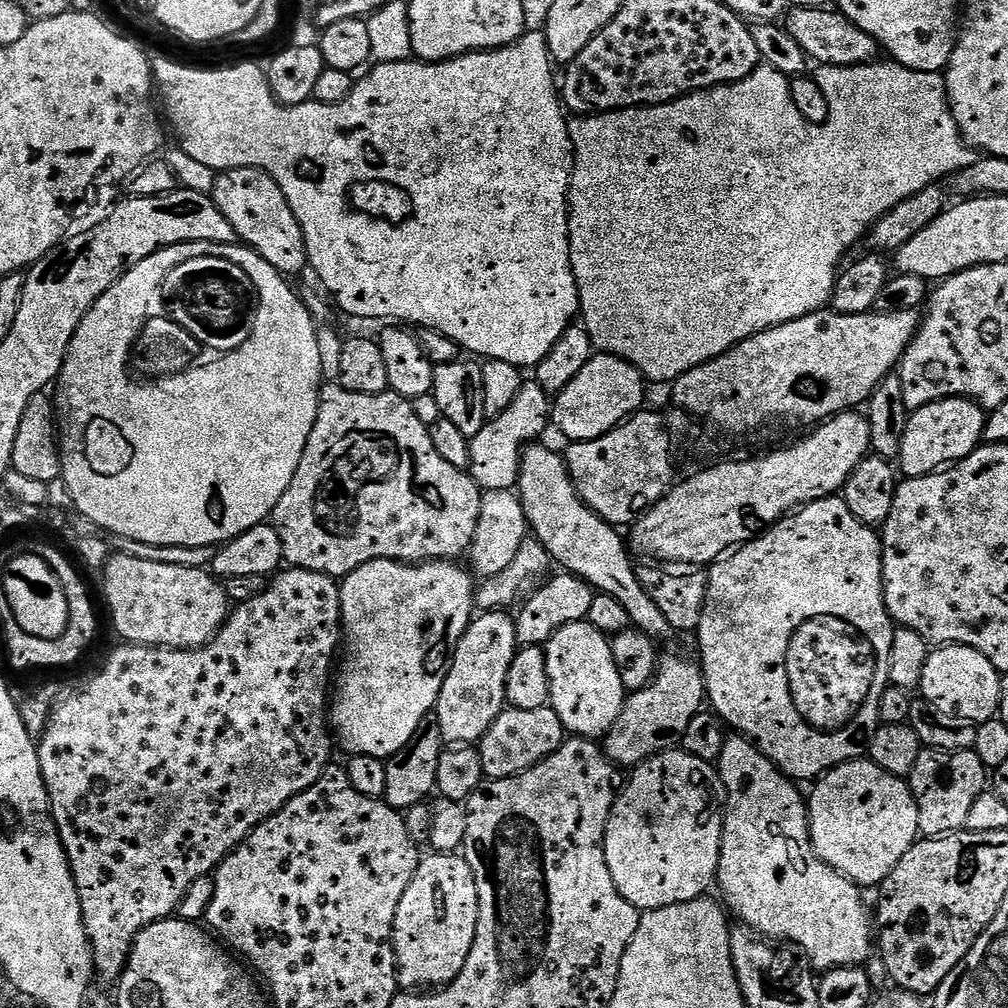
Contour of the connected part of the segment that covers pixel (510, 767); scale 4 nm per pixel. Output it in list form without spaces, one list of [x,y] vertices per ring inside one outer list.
[[[550,706],[538,710],[505,707],[499,718],[490,726],[488,733],[478,741],[483,775],[489,780],[501,780],[522,774],[559,750],[565,739],[562,722]]]

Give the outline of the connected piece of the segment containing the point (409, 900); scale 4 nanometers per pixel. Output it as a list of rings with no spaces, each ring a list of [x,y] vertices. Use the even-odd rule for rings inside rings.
[[[438,852],[421,859],[392,923],[396,979],[404,990],[443,988],[466,966],[478,926],[478,886],[463,855]]]

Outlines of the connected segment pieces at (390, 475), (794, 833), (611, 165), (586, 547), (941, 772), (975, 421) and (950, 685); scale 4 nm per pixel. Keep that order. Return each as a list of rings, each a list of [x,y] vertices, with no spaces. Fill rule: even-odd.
[[[338,382],[325,383],[320,390],[320,405],[314,422],[314,430],[310,430],[306,450],[302,450],[302,462],[298,462],[298,470],[294,470],[294,478],[290,486],[286,486],[286,494],[278,498],[278,506],[272,511],[270,517],[270,522],[278,530],[278,538],[282,538],[285,561],[294,568],[314,570],[318,574],[343,578],[349,576],[354,570],[358,570],[358,566],[366,566],[366,562],[375,560],[455,561],[463,552],[465,555],[472,546],[474,526],[478,526],[482,489],[465,469],[450,466],[450,462],[445,462],[438,455],[438,450],[434,450],[434,442],[430,442],[428,430],[429,425],[424,424],[422,418],[418,418],[418,414],[414,414],[414,406],[406,396],[400,396],[391,390],[382,394],[354,394]]]
[[[732,734],[727,737],[722,746],[722,754],[718,761],[718,771],[722,785],[723,795],[726,797],[724,806],[724,829],[722,830],[722,846],[720,847],[720,857],[718,858],[718,870],[716,871],[715,887],[720,888],[724,895],[723,903],[727,911],[733,917],[737,916],[741,925],[747,926],[761,937],[772,942],[791,942],[796,947],[804,951],[808,957],[809,964],[816,970],[827,970],[829,968],[854,968],[867,965],[868,955],[874,952],[874,928],[870,923],[870,912],[864,909],[864,900],[861,889],[853,880],[848,880],[838,870],[834,870],[826,862],[822,862],[816,856],[816,851],[812,849],[812,835],[808,829],[808,806],[805,797],[800,797],[800,792],[795,783],[777,768],[770,757],[765,756],[755,744],[746,736]]]
[[[895,62],[880,64],[854,64],[852,66],[820,66],[814,72],[814,78],[818,86],[822,86],[822,94],[826,94],[826,106],[830,109],[830,119],[826,124],[811,124],[802,114],[798,114],[798,106],[794,106],[792,101],[792,89],[789,77],[783,76],[778,70],[774,70],[770,65],[761,63],[746,78],[742,78],[733,84],[719,84],[716,88],[706,88],[703,92],[690,92],[686,96],[680,96],[677,100],[671,100],[669,104],[653,104],[651,106],[641,106],[638,108],[619,108],[616,112],[599,112],[596,116],[578,116],[568,121],[570,138],[574,149],[574,159],[572,162],[572,181],[568,187],[568,229],[570,230],[570,262],[574,270],[574,278],[578,286],[580,295],[580,314],[585,330],[590,334],[593,349],[600,352],[608,352],[612,356],[618,356],[630,362],[644,376],[645,381],[656,384],[671,385],[679,376],[694,370],[694,366],[702,366],[730,350],[738,342],[750,338],[759,332],[770,330],[779,324],[785,324],[791,320],[802,318],[811,312],[819,312],[829,307],[832,291],[836,285],[836,277],[845,263],[844,255],[848,248],[852,248],[856,243],[863,241],[867,237],[872,225],[876,224],[898,202],[906,202],[918,190],[926,190],[926,186],[943,181],[943,176],[951,177],[953,174],[962,171],[966,166],[973,164],[978,159],[977,153],[973,151],[967,140],[960,135],[958,126],[952,117],[952,111],[948,105],[948,95],[943,79],[938,78],[935,72],[919,72],[903,68]]]
[[[533,442],[524,448],[520,460],[520,477],[518,483],[518,495],[524,513],[528,519],[528,527],[531,535],[536,537],[542,546],[551,556],[556,564],[560,563],[565,573],[573,576],[580,576],[597,593],[604,593],[617,599],[622,604],[623,609],[629,614],[631,627],[639,628],[645,632],[651,640],[663,642],[674,636],[674,629],[670,622],[666,622],[666,614],[658,610],[658,606],[650,599],[650,594],[642,590],[642,582],[638,582],[636,577],[637,565],[632,564],[633,557],[630,555],[629,545],[619,536],[617,529],[613,525],[607,524],[590,506],[584,504],[580,493],[576,491],[576,484],[572,481],[572,475],[568,469],[563,455],[552,448],[547,448],[544,442]]]
[[[939,748],[921,750],[918,762],[910,777],[912,796],[918,806],[920,831],[925,837],[946,836],[950,832],[959,832],[964,828],[970,815],[970,806],[978,794],[986,791],[989,773],[978,758],[975,750],[966,752],[941,752]]]
[[[961,396],[942,398],[915,409],[908,417],[905,434],[902,435],[899,471],[907,479],[913,480],[939,472],[966,458],[984,440],[985,419],[985,409]]]
[[[946,644],[931,649],[926,658],[926,666],[922,666],[922,678],[920,679],[919,695],[926,702],[942,710],[945,714],[951,714],[954,718],[966,718],[966,722],[977,726],[985,724],[988,720],[997,719],[1000,710],[1000,682],[1002,674],[992,665],[990,658],[978,650],[974,650],[965,644]]]

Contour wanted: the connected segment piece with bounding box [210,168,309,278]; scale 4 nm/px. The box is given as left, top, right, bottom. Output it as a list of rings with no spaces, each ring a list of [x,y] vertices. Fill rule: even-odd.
[[[227,168],[217,175],[210,195],[218,210],[226,214],[226,222],[234,226],[237,241],[266,258],[274,270],[293,278],[303,268],[309,267],[302,226],[298,218],[294,218],[294,210],[290,210],[286,194],[282,194],[278,182],[274,182],[269,172],[263,172],[261,168]]]

